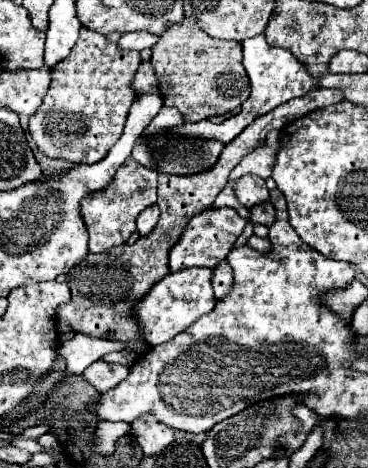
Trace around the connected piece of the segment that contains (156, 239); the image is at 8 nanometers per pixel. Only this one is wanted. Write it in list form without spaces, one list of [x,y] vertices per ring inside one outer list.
[[[314,88],[310,94],[304,94],[302,98],[292,98],[290,102],[274,108],[270,114],[264,114],[262,118],[256,118],[238,138],[228,142],[220,154],[218,164],[204,172],[204,174],[194,174],[194,176],[170,176],[170,174],[160,174],[158,176],[158,206],[160,206],[160,220],[156,228],[136,240],[134,244],[122,244],[116,248],[110,248],[102,254],[88,254],[74,270],[68,272],[66,282],[70,286],[72,298],[68,304],[62,304],[56,310],[58,322],[72,326],[76,332],[84,332],[88,336],[104,338],[110,336],[112,340],[120,342],[134,342],[134,340],[144,340],[142,332],[138,330],[138,322],[130,316],[130,310],[142,298],[158,280],[162,280],[170,270],[168,270],[168,254],[172,246],[178,242],[182,232],[186,230],[184,226],[188,220],[200,210],[208,210],[214,202],[214,198],[222,192],[222,188],[228,182],[230,170],[246,156],[254,146],[262,146],[266,142],[266,134],[270,130],[280,130],[282,124],[288,124],[308,112],[314,112],[318,108],[326,108],[330,104],[336,104],[343,100],[343,93],[339,89]]]

